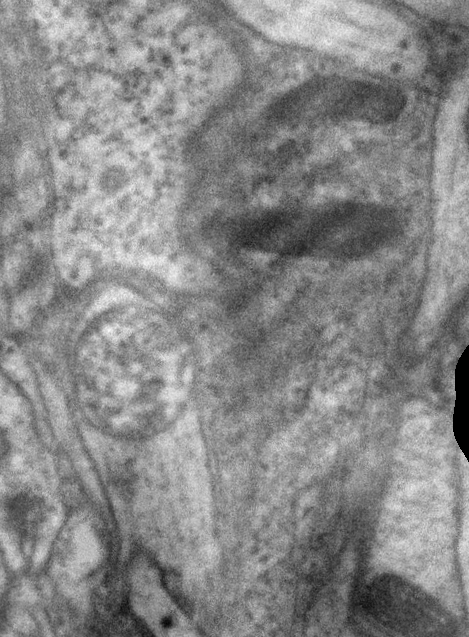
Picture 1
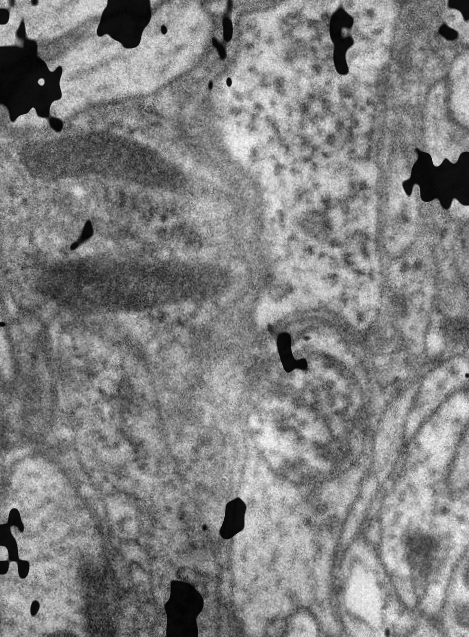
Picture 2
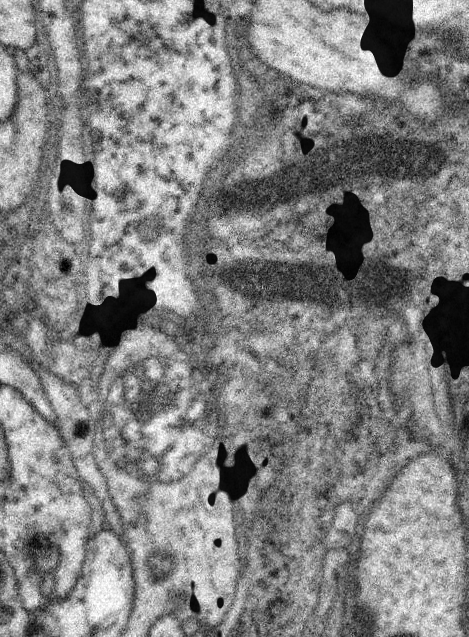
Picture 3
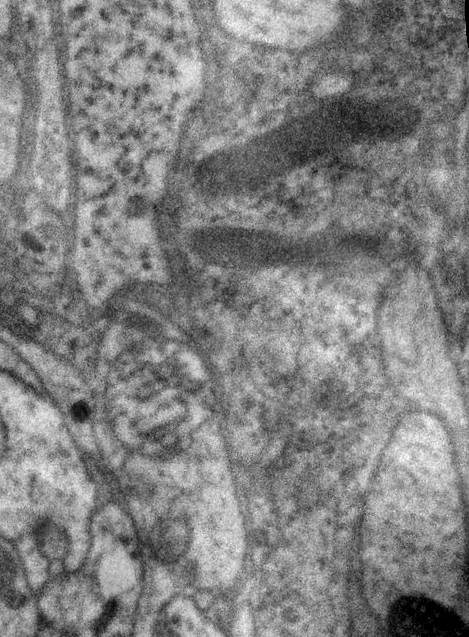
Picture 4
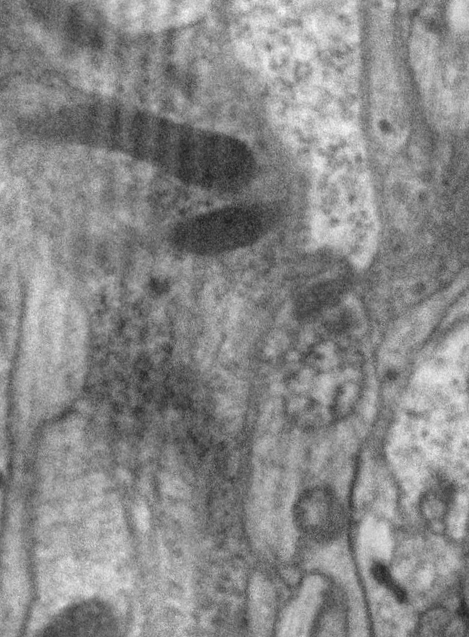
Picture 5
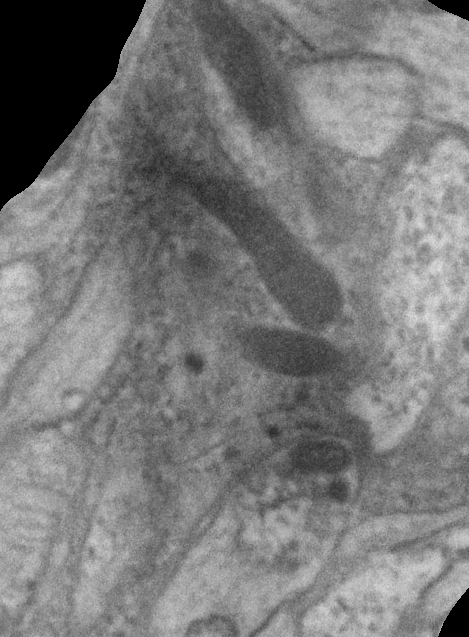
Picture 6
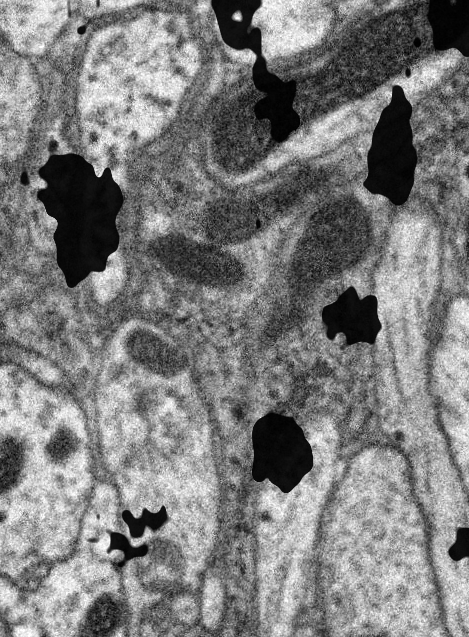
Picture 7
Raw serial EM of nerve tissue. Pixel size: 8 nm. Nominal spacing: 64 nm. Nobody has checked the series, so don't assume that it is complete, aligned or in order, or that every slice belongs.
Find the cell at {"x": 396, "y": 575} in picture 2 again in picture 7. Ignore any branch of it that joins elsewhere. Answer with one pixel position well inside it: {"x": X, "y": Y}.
{"x": 26, "y": 481}

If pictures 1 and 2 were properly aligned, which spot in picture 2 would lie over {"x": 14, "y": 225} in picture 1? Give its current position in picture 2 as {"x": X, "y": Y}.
{"x": 418, "y": 265}

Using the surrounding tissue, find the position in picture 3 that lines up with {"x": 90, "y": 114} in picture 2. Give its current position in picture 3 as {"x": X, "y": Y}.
{"x": 378, "y": 114}

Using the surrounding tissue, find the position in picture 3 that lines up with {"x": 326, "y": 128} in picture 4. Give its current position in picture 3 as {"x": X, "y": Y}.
{"x": 345, "y": 163}

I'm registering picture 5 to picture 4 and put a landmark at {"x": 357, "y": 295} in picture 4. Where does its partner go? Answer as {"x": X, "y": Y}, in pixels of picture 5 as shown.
{"x": 101, "y": 294}

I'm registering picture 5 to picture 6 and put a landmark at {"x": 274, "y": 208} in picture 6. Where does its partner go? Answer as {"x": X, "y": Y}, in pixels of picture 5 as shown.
{"x": 148, "y": 111}

